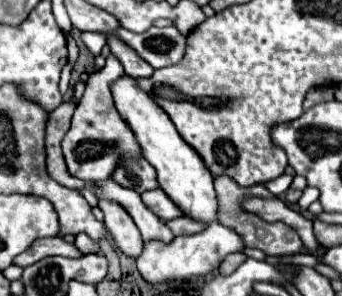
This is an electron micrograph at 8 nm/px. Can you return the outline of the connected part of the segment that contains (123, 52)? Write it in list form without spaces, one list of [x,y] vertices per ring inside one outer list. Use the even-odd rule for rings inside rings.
[[[114,35],[108,37],[108,45],[112,49],[112,53],[116,53],[116,57],[120,59],[120,63],[124,63],[124,71],[134,77],[134,79],[140,79],[140,77],[150,77],[154,73],[154,69],[142,61],[128,45],[124,45],[120,39],[116,39]]]

